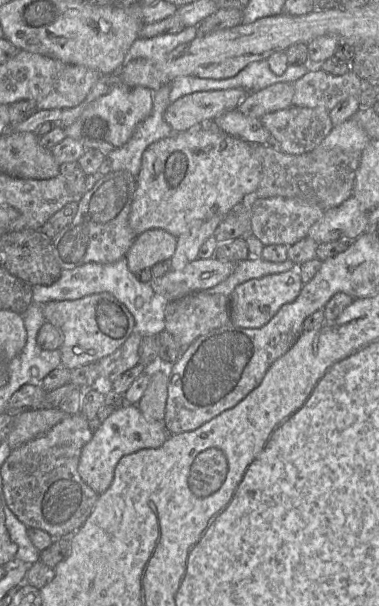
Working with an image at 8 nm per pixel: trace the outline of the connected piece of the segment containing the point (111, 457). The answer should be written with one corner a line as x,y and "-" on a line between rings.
137,405
118,406
101,423
91,440
82,448
78,473
82,480
100,495
110,487
116,465
123,456
146,448
161,447
168,436
169,433
163,422
146,419

